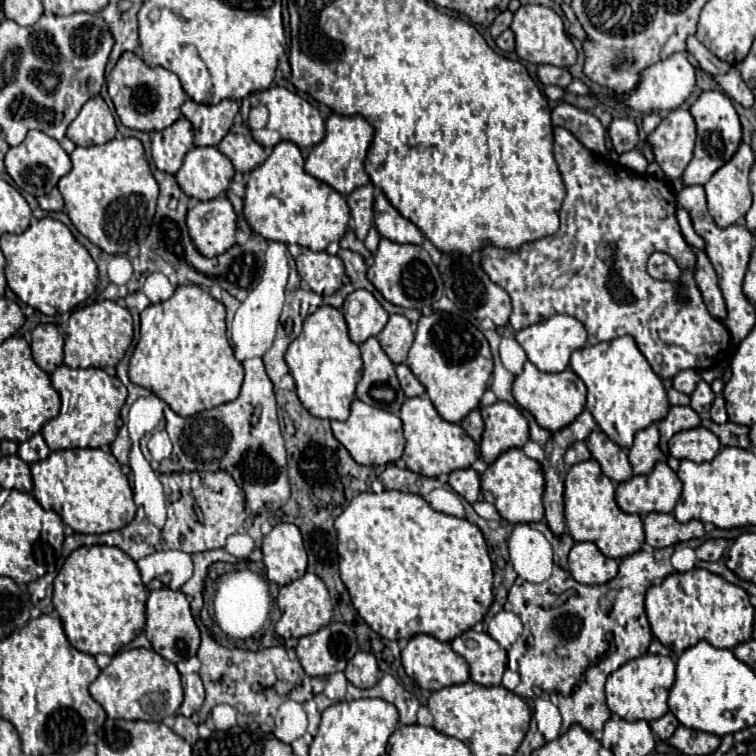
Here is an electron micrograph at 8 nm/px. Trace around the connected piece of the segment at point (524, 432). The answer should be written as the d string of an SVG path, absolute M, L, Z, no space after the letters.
M499 400L491 406L481 408L481 416L485 430L479 450L481 458L487 464L493 464L493 460L509 448L523 448L529 440L529 426L525 416L509 402Z

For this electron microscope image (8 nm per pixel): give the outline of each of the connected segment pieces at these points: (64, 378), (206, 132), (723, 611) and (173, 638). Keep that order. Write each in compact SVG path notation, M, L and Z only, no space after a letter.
M59 366L51 374L51 384L61 396L61 412L41 430L49 450L101 448L115 440L119 410L127 398L127 388L121 384L121 380L117 380L117 376L109 376L101 368L73 370L69 366Z
M187 100L181 106L181 112L193 124L195 146L217 146L225 138L225 132L233 126L233 118L239 112L239 102L221 100L215 106L207 106Z
M693 568L685 574L673 572L659 586L651 586L647 590L645 610L653 636L675 654L681 654L699 640L709 640L715 648L733 650L737 644L751 638L755 622L755 608L749 602L749 594L721 576L701 568Z
M163 586L161 590L153 590L147 600L147 626L145 634L153 646L153 650L165 656L169 662L177 664L197 654L199 648L199 628L191 616L189 602L181 590L171 590Z

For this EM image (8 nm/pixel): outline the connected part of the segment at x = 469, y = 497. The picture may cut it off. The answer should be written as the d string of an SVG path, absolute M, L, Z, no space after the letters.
M473 468L455 470L449 474L449 486L463 496L469 504L475 504L481 500L481 488L479 488L479 474Z

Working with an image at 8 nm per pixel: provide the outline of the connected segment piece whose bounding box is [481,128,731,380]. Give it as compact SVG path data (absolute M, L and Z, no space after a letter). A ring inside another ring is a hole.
M555 128L555 160L567 190L559 210L561 226L557 234L523 244L519 252L507 252L499 248L481 250L483 270L497 286L509 292L513 300L513 314L509 320L513 330L519 332L555 314L569 314L585 326L589 344L609 342L619 336L633 336L655 374L663 380L673 378L679 370L685 368L717 368L721 362L719 356L729 348L731 336L723 322L715 320L707 312L701 292L697 290L693 280L695 254L679 230L675 218L675 192L671 190L669 182L649 174L639 176L621 164L599 160L565 128ZM655 250L667 252L681 266L683 272L679 280L655 280L647 274L645 264Z

